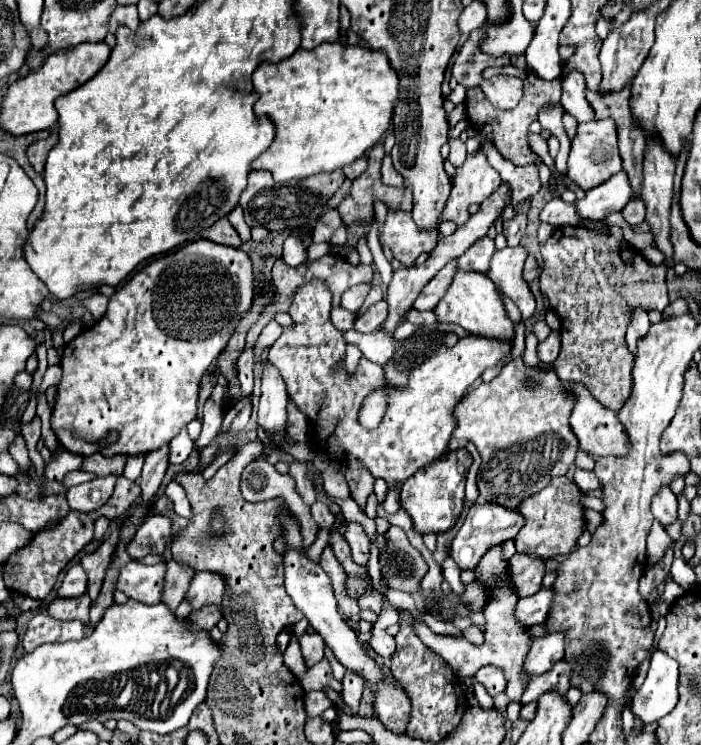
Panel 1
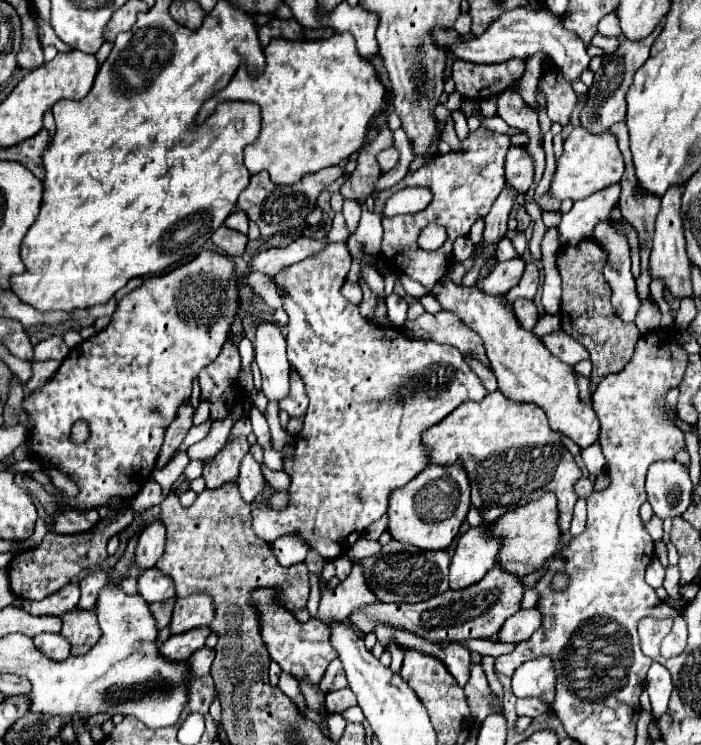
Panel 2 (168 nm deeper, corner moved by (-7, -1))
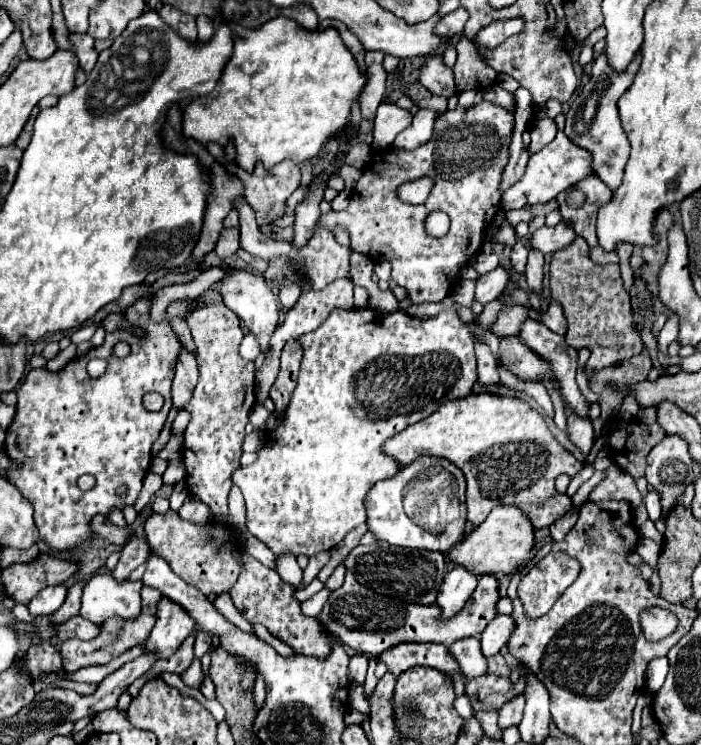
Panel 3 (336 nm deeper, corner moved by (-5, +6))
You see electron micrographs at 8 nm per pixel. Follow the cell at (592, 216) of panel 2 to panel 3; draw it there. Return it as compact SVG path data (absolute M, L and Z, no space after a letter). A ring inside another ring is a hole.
M561 221L555 227L541 227L541 229L533 231L531 249L541 251L543 255L549 255L549 253L555 253L561 247L569 245L569 241L573 241L575 237L577 237L575 231L565 221Z

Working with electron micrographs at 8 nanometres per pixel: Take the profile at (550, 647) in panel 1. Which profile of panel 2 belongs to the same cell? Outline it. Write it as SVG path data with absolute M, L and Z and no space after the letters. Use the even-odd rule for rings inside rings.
M539 656L525 662L513 674L513 694L517 698L539 696L545 702L555 698L555 668L551 656Z

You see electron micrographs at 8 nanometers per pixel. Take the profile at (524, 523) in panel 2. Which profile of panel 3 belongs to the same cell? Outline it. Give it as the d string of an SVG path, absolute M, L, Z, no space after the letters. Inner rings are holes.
M497 507L489 513L489 517L475 527L461 543L457 543L449 551L449 561L465 567L473 575L511 575L521 567L521 563L527 563L531 557L535 537L533 537L533 525L529 525L529 519L519 511L509 507Z

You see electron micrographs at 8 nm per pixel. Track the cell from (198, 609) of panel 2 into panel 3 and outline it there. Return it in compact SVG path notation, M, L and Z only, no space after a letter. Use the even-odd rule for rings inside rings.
M161 597L157 605L157 621L145 639L145 653L155 653L157 659L171 657L179 645L187 639L187 635L195 629L189 615L169 597Z

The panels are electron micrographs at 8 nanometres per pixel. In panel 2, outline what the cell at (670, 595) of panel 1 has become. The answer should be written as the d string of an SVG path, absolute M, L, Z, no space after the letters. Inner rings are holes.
M654 557L645 572L645 581L654 589L662 586L665 577L665 569L660 561Z

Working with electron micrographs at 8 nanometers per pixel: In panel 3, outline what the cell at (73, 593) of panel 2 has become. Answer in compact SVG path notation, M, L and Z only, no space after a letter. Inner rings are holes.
M53 585L53 587L45 587L41 593L37 593L33 597L33 601L29 603L29 613L35 617L47 617L53 615L65 601L65 593L67 587L65 585Z

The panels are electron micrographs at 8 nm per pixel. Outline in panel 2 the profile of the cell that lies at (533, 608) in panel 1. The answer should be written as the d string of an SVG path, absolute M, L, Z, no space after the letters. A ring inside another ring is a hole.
M537 608L529 610L519 610L503 628L499 630L499 642L523 642L529 640L531 634L539 628L541 624L541 612Z

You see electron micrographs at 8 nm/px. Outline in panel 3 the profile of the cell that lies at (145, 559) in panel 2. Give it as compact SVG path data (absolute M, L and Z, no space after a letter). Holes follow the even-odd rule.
M133 537L133 541L129 541L129 545L121 549L121 559L117 567L111 571L111 575L117 581L127 581L129 573L137 569L141 563L145 563L149 555L151 555L151 549L147 547L147 541L143 537Z

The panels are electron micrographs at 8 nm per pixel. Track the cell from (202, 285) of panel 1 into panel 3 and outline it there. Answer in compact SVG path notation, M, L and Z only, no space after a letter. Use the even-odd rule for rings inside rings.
M139 299L135 305L131 305L125 313L125 319L129 323L141 325L147 331L147 337L135 337L125 331L109 333L105 343L101 347L91 349L87 355L73 359L63 371L51 373L47 369L31 369L25 381L21 383L17 391L17 415L13 423L7 429L5 439L5 453L11 461L11 467L7 469L7 481L15 485L23 497L27 497L35 509L35 525L41 533L41 539L55 551L71 551L85 543L91 535L91 519L93 515L103 515L119 509L123 511L125 505L135 505L137 495L141 491L141 483L145 473L149 471L151 463L151 445L159 437L159 431L163 429L163 423L167 419L167 413L171 409L171 383L173 383L173 369L177 363L177 353L181 353L181 341L171 329L173 317L187 319L191 313L191 305L185 301L175 301L167 309L167 317L161 323L153 323L149 319L149 299ZM119 341L127 341L131 345L131 353L125 359L119 359L113 355L113 347ZM93 357L101 357L107 361L107 371L99 379L91 379L87 373L87 363ZM149 391L157 391L165 397L165 405L159 413L147 411L141 403L143 395ZM85 473L95 475L97 485L91 491L81 491L77 487L77 479ZM127 485L129 493L125 497L117 495L117 487Z

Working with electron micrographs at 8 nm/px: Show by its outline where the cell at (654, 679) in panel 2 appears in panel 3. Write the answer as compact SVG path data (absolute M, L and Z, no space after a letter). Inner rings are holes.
M657 657L649 663L647 667L647 675L645 675L645 685L651 693L657 693L657 689L663 685L665 681L665 675L669 671L669 663L667 663L667 657Z

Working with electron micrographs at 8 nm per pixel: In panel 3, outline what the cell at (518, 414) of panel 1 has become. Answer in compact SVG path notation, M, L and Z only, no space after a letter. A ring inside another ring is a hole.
M475 393L471 397L451 399L449 403L441 405L437 411L433 411L423 421L409 425L395 437L383 443L381 453L389 455L397 461L399 467L409 465L419 455L435 455L445 457L453 465L457 465L465 479L467 479L467 519L477 527L485 521L485 517L491 513L497 505L515 505L521 509L521 513L531 521L535 529L549 527L555 519L565 515L571 509L571 499L563 493L555 491L555 477L561 473L567 473L573 477L583 463L577 461L565 447L561 447L555 437L551 435L547 423L543 417L529 407L519 397L507 397L507 395L493 395L493 393Z

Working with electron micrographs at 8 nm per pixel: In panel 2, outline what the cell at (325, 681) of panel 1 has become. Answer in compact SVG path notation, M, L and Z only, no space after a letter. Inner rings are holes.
M335 658L335 660L329 664L329 668L325 670L319 688L327 694L327 692L333 692L333 690L341 690L341 688L345 688L345 686L347 686L347 678L345 678L345 674L343 674L343 668L341 668L339 660Z

